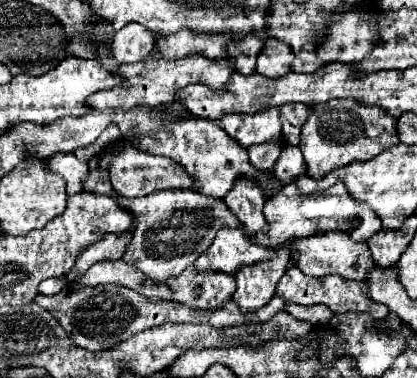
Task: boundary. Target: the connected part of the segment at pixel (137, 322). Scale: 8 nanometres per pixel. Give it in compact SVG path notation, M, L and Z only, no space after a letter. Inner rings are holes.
M66 284L58 294L54 296L42 296L38 294L34 302L42 308L46 308L54 318L60 322L60 326L66 330L66 334L78 344L80 348L86 348L90 352L106 350L122 340L128 340L130 336L160 326L164 322L208 322L216 328L234 326L234 324L250 324L250 322L268 322L276 312L284 310L284 298L274 296L266 308L260 312L238 312L238 304L230 300L230 304L224 304L222 308L216 308L210 314L202 314L194 308L188 308L178 302L170 300L154 300L148 296L142 296L130 288L118 286L118 284L98 284L98 286L82 286L82 284Z

